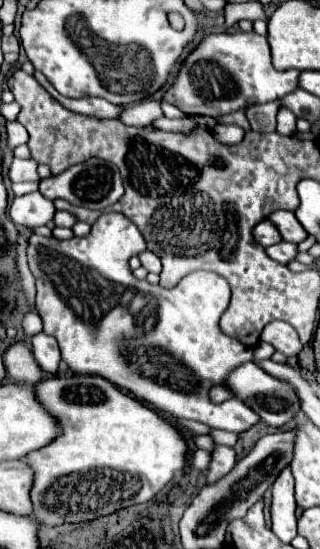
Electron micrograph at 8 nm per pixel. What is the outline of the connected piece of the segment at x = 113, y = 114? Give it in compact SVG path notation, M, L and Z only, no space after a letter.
M35 71L35 79L55 97L65 109L85 115L85 117L97 117L97 119L119 119L119 115L125 111L121 105L113 105L109 101L103 101L101 97L81 97L81 99L67 99L55 91L55 87L47 81L47 77L41 71Z

